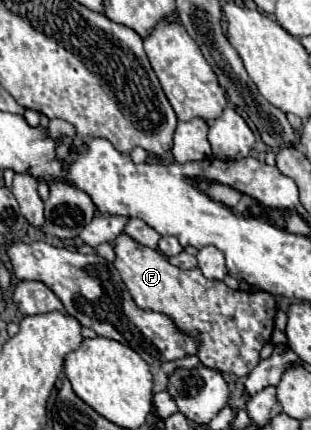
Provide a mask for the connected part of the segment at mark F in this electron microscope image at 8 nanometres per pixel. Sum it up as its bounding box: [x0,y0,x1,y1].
[111,233,275,377]

